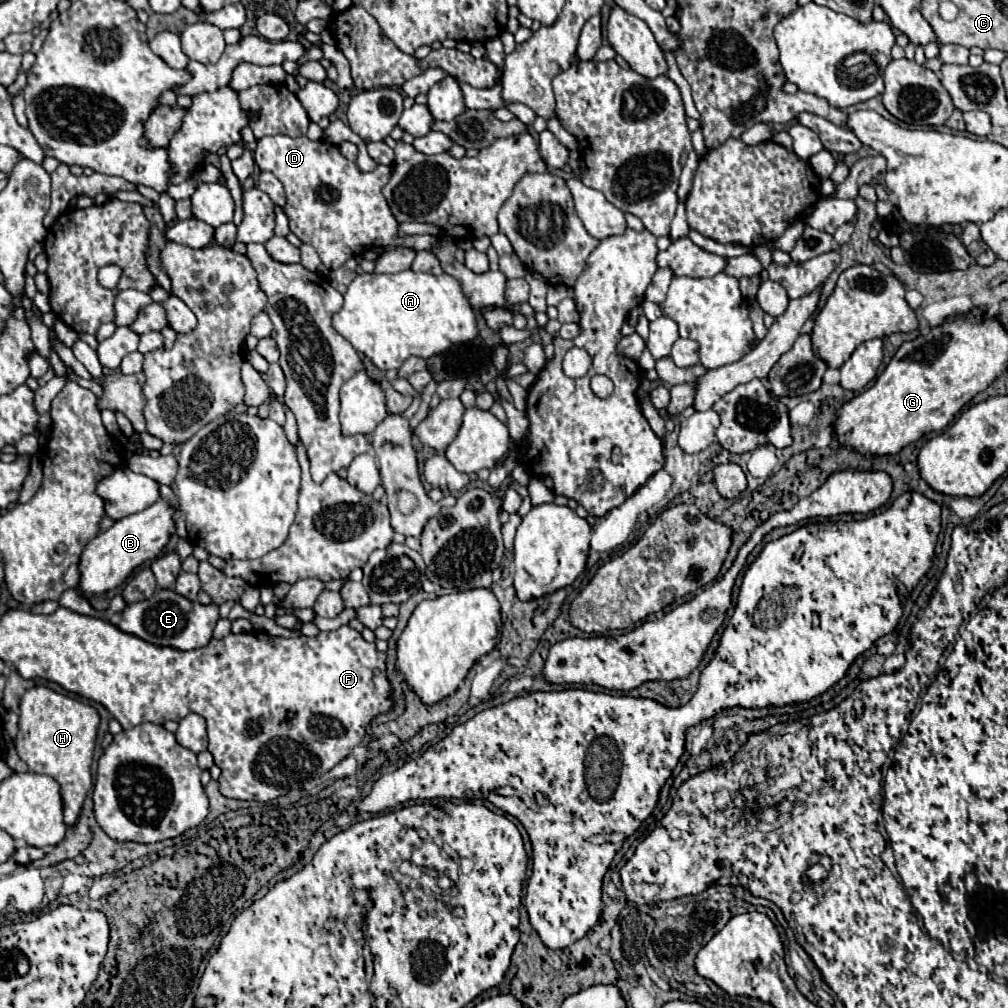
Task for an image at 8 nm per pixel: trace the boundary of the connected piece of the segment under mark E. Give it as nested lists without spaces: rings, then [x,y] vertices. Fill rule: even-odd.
[[[157,588],[151,600],[135,602],[125,608],[119,628],[123,632],[135,634],[151,644],[173,646],[179,650],[195,650],[195,648],[203,648],[209,644],[217,620],[219,620],[219,608],[215,604],[203,606],[199,602],[187,600],[185,596],[179,596],[173,590]]]

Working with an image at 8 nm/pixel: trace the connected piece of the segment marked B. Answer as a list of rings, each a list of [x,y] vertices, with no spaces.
[[[157,500],[153,506],[137,514],[117,520],[109,530],[93,538],[81,554],[81,562],[79,562],[81,582],[77,588],[85,596],[93,596],[93,594],[103,594],[107,590],[121,586],[137,566],[141,566],[147,560],[157,558],[161,550],[167,546],[171,538],[169,534],[175,534],[173,514],[175,514],[175,508],[169,502]]]

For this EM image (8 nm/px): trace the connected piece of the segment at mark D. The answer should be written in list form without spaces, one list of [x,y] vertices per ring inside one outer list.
[[[267,136],[261,138],[257,142],[257,148],[253,152],[255,164],[261,170],[269,170],[273,172],[281,184],[285,186],[285,194],[287,194],[287,206],[285,206],[285,214],[289,218],[289,226],[291,232],[311,244],[319,258],[323,260],[323,264],[329,270],[337,270],[341,268],[349,258],[353,258],[353,254],[363,254],[365,248],[371,246],[415,246],[417,250],[427,250],[435,244],[435,236],[407,236],[407,238],[399,238],[397,236],[397,220],[393,218],[385,196],[381,194],[383,186],[387,184],[389,176],[391,176],[391,166],[377,166],[371,172],[361,172],[357,168],[355,162],[349,162],[341,152],[337,144],[331,144],[327,140],[309,140],[307,136],[299,136],[299,138],[289,138],[289,136]]]

